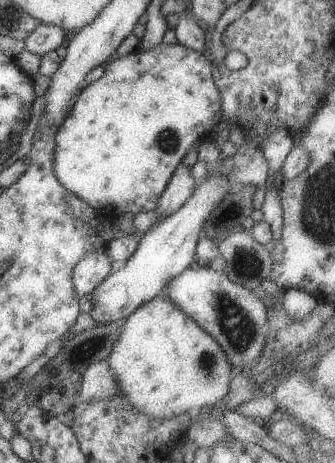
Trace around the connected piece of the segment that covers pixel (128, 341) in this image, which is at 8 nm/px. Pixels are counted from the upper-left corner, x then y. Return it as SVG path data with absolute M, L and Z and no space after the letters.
M162 295L138 307L124 320L107 364L114 371L123 396L128 397L136 409L154 419L172 418L188 412L200 413L202 407L216 405L227 395L234 378L232 365L216 339L177 304Z

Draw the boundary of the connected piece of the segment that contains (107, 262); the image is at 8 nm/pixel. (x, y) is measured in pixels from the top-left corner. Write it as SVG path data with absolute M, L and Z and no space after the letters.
M92 248L86 253L73 270L73 285L76 294L81 298L90 294L110 273L112 261L107 250L98 251Z

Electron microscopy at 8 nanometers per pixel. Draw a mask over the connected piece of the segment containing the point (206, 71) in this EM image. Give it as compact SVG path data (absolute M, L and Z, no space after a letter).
M160 43L150 50L138 48L127 56L119 56L117 60L112 60L106 66L106 72L100 79L92 82L79 92L71 110L64 122L58 126L55 134L54 176L69 193L86 201L99 214L106 213L113 218L124 212L130 212L130 214L135 215L139 212L155 210L159 203L160 195L166 190L174 170L182 162L190 147L196 141L202 143L204 138L207 138L210 127L214 124L218 125L220 121L221 98L213 79L213 64L202 53L190 50L180 43L171 45Z

